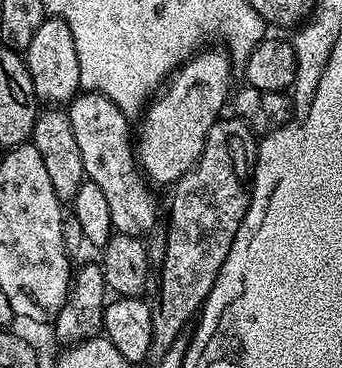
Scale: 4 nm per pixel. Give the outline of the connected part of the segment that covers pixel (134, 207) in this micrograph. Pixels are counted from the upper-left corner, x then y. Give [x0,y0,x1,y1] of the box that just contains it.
[66,91,152,221]

